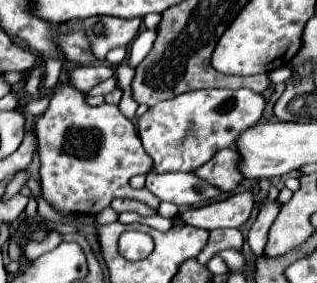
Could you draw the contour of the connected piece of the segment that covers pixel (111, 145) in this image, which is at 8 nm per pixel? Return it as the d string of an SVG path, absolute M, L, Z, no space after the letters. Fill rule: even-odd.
M66 72L60 74L60 82L48 110L36 118L34 126L38 136L42 196L58 210L70 214L96 214L114 198L138 200L158 210L160 200L150 190L134 190L128 184L132 176L148 174L154 166L142 148L134 124L120 114L118 106L88 106L84 94L68 86Z

